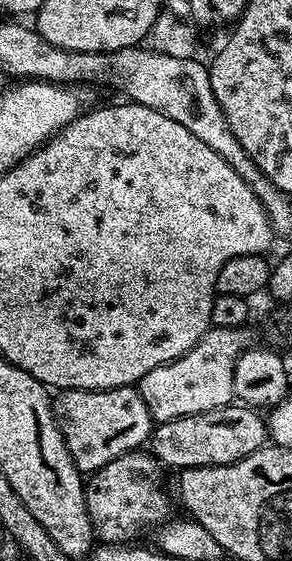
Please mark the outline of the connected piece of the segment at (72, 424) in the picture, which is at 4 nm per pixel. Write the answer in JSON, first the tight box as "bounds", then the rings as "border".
{"bounds":[53,386,153,473],"border":[[[134,386],[108,391],[64,391],[53,399],[55,424],[80,473],[90,473],[109,465],[117,457],[140,450],[150,440],[153,420],[145,401]]]}

